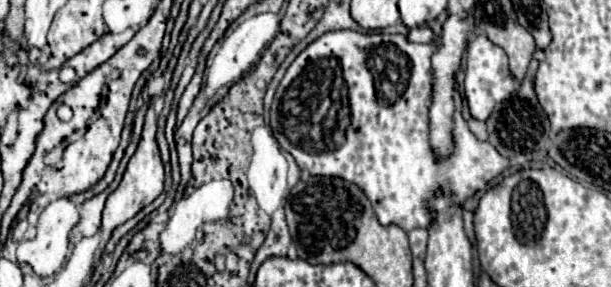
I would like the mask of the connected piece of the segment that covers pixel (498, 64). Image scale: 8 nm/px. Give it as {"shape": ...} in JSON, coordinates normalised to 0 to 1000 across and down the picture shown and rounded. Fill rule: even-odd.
{"shape":[[[784,111],[764,174],[764,251],[761,251],[761,286],[758,286],[758,314],[761,314],[771,404],[781,418],[797,418],[807,376],[827,341],[833,341],[833,328],[849,314],[849,300],[853,286],[840,272],[840,258],[833,258],[833,216],[830,216],[827,174],[800,146],[800,132],[791,111]]]}

